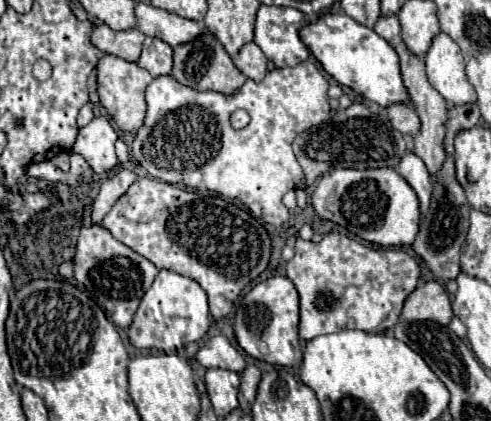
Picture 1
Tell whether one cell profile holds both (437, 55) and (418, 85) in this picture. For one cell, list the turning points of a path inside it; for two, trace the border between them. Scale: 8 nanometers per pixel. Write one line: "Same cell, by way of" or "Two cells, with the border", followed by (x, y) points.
Two cells, with the border (423, 58), (430, 85), (444, 97), (448, 105)

